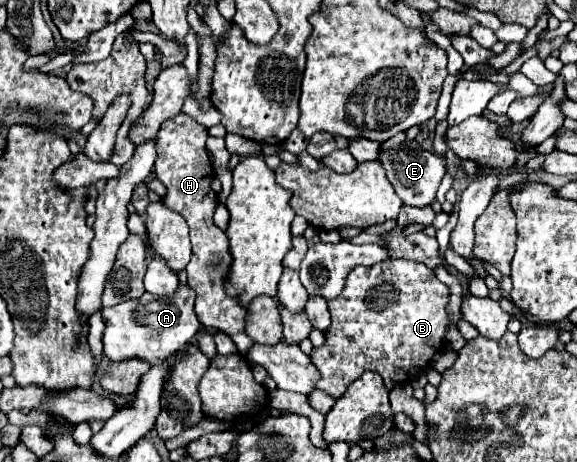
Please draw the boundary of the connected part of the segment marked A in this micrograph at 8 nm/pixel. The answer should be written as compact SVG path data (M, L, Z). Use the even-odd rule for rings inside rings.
M180 285L172 297L144 295L136 301L124 301L120 305L102 309L104 317L104 353L110 361L122 361L128 357L144 357L146 361L164 361L176 351L184 349L200 331L200 321L194 313L196 293L188 285Z

